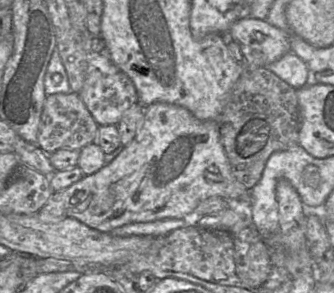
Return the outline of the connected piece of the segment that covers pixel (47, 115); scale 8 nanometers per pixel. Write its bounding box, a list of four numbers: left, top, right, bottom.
[36,93,98,155]

